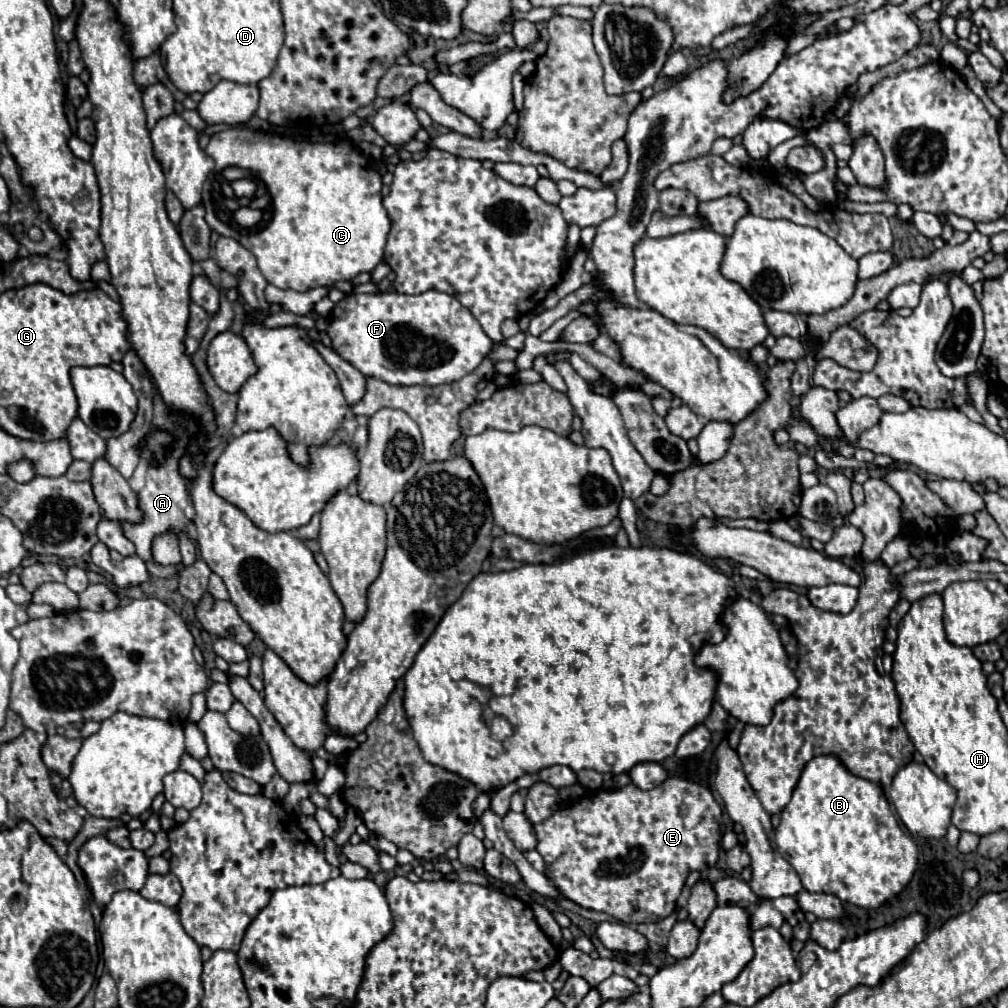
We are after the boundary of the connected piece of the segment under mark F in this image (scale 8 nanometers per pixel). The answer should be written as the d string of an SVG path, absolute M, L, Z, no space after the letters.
M435 290L417 296L347 294L335 304L327 334L333 350L361 374L405 386L453 384L473 372L493 348L491 338L469 310L457 298Z

